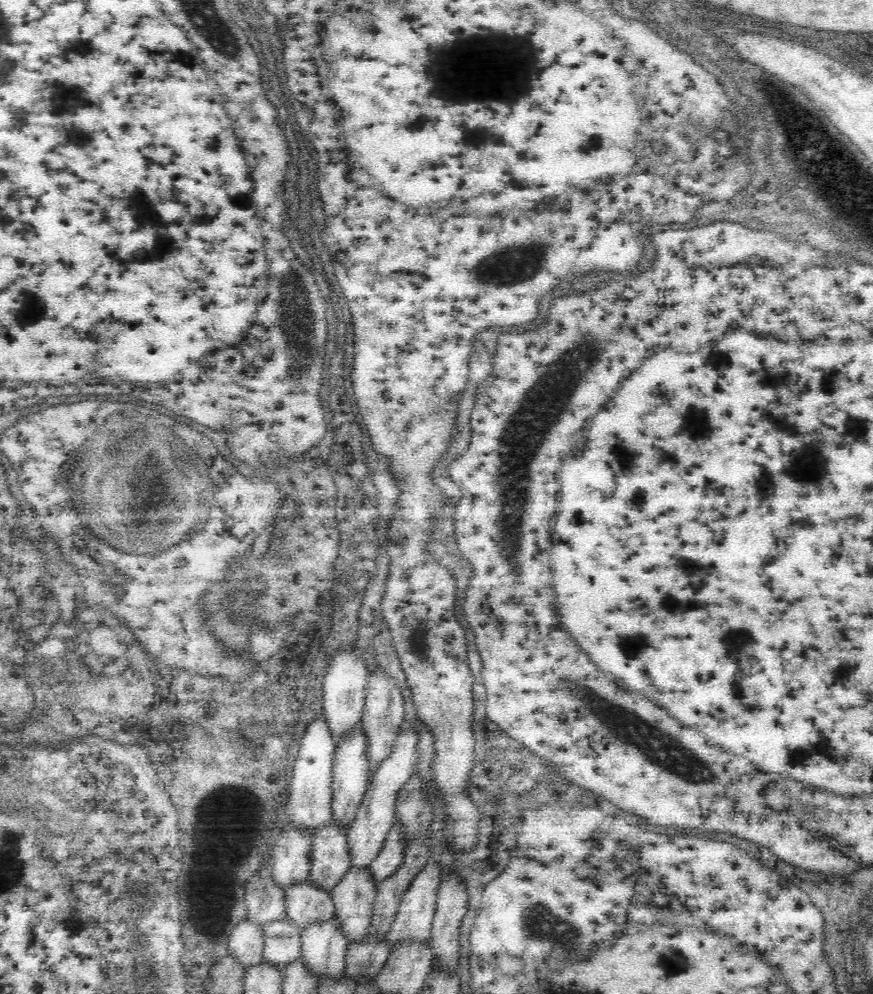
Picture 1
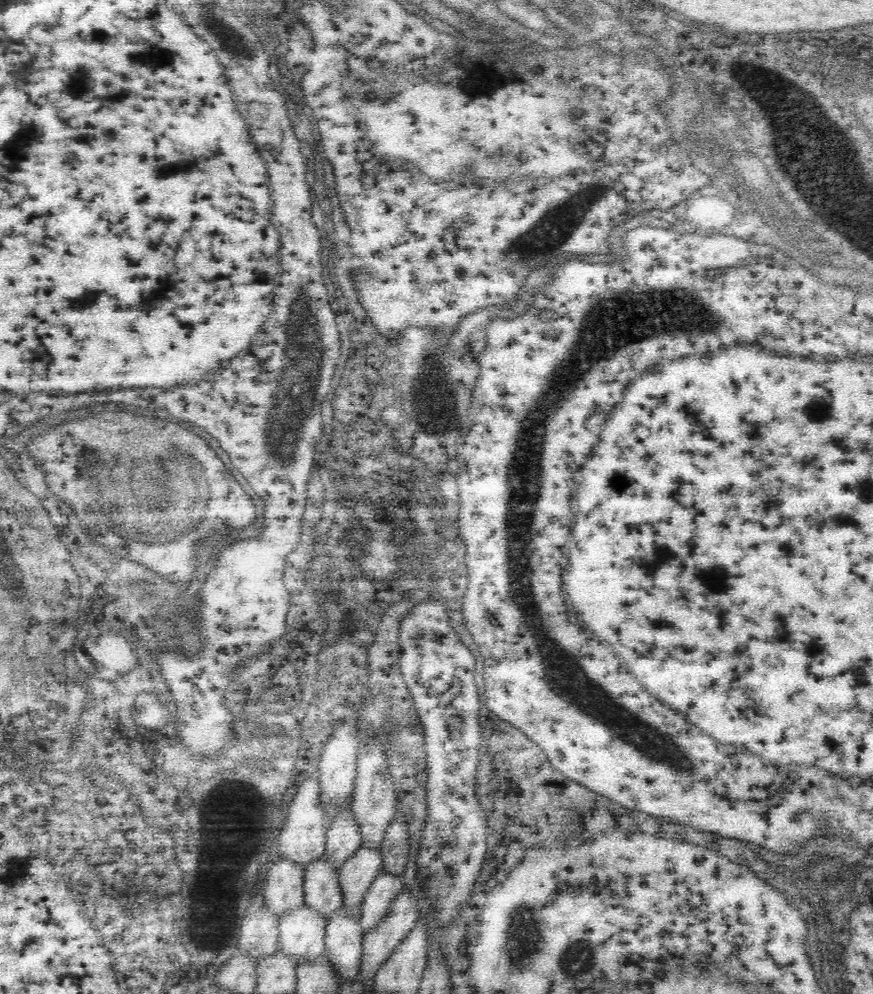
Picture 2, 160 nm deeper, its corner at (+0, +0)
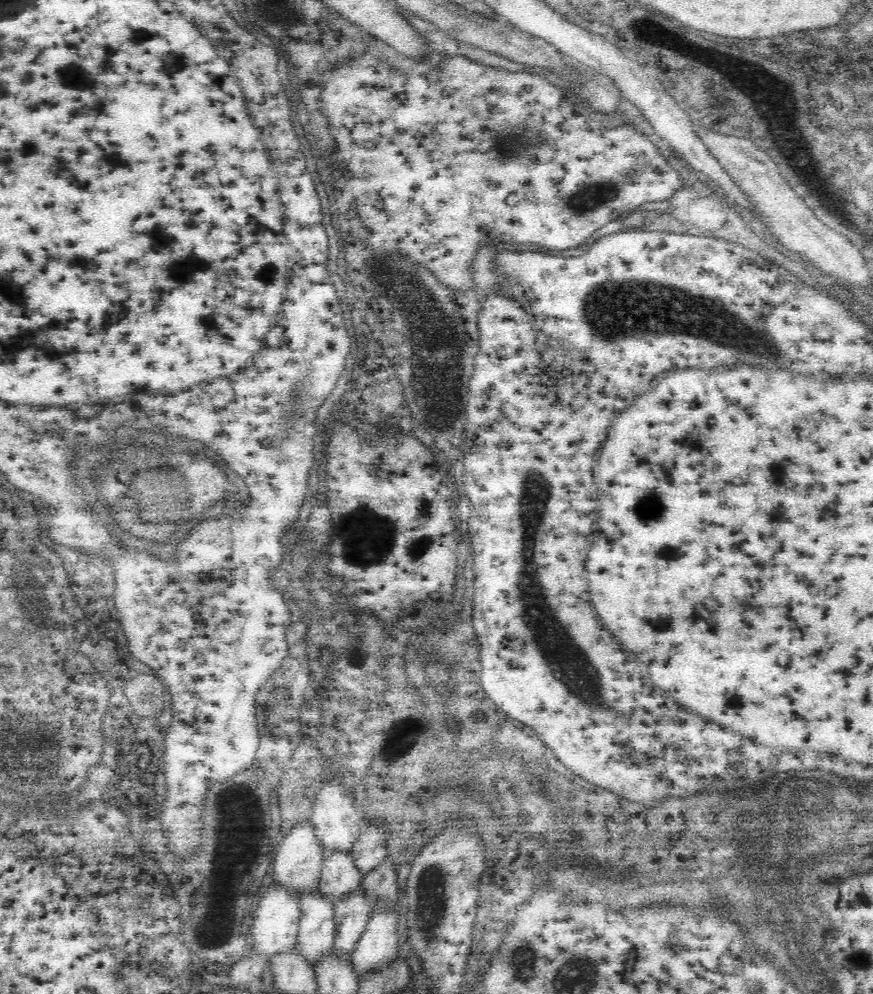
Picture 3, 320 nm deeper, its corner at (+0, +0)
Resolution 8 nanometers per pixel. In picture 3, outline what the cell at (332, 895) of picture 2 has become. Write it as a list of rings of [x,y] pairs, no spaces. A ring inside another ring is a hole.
[[[320,891],[304,893],[299,903],[301,916],[295,948],[315,969],[333,950],[334,907]]]

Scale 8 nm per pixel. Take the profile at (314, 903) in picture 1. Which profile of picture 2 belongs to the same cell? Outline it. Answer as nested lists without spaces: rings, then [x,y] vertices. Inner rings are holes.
[[[304,904],[300,910],[292,911],[279,920],[277,950],[284,953],[288,959],[292,959],[296,967],[302,963],[313,963],[324,954],[324,928],[324,917]]]

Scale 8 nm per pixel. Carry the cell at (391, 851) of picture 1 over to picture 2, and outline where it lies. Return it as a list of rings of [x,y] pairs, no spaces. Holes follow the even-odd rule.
[[[380,871],[374,882],[371,882],[360,914],[362,942],[389,915],[397,896],[404,891],[404,886],[401,876],[396,877],[384,871]]]

